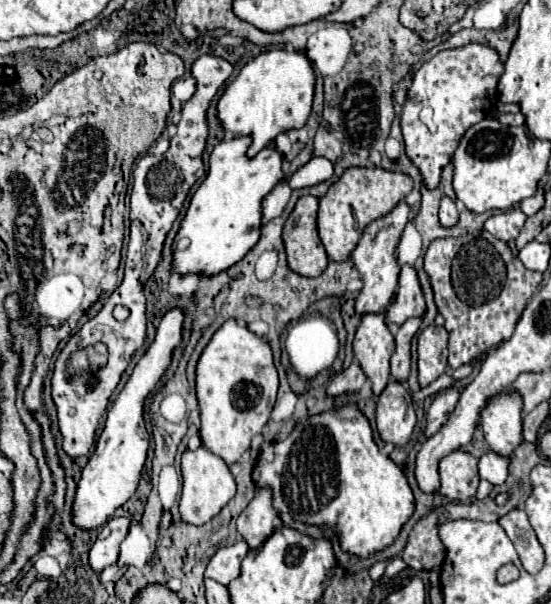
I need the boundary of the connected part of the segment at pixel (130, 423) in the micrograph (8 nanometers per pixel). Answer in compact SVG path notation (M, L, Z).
M177 308L163 316L157 328L155 342L149 346L147 354L139 360L123 392L117 396L111 410L107 412L107 422L103 426L101 438L97 440L95 452L81 472L81 480L77 482L77 490L73 496L71 520L81 530L93 530L105 524L113 516L113 512L119 506L123 506L137 490L137 482L149 448L149 434L145 430L143 420L143 402L157 384L157 380L163 376L167 366L171 364L173 350L181 344L181 324L183 324L183 312Z

